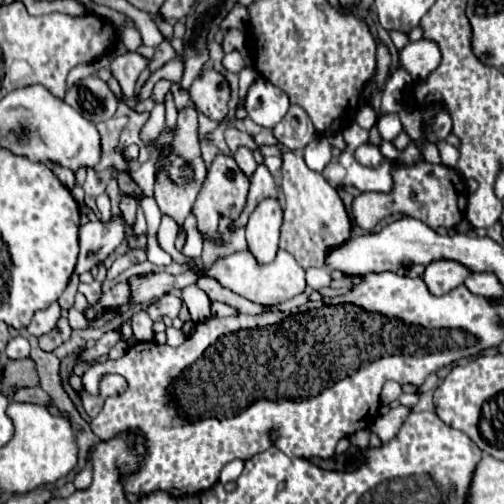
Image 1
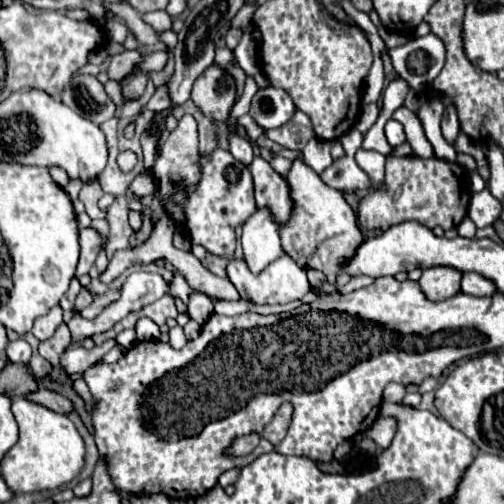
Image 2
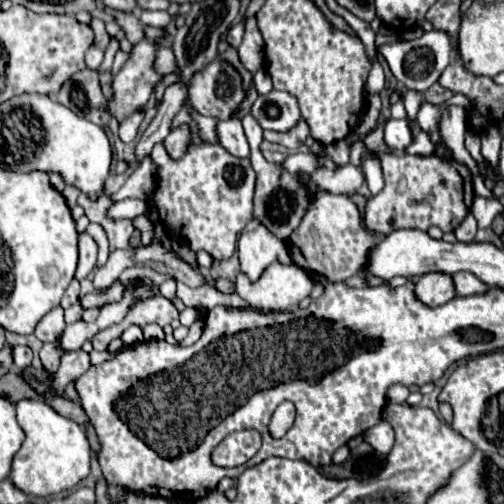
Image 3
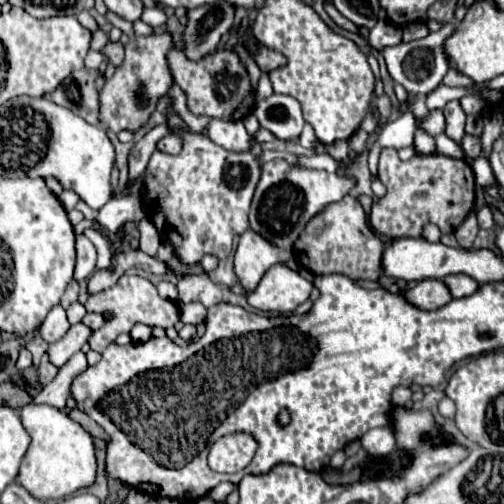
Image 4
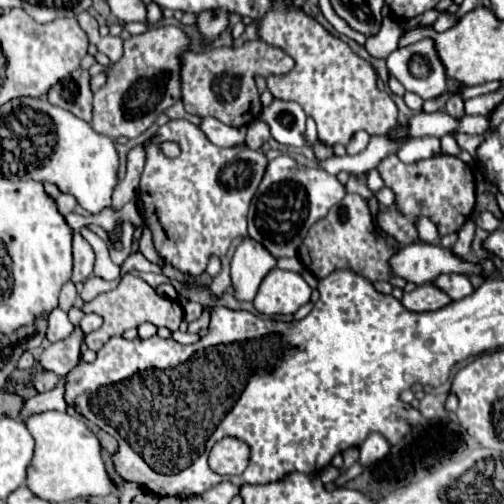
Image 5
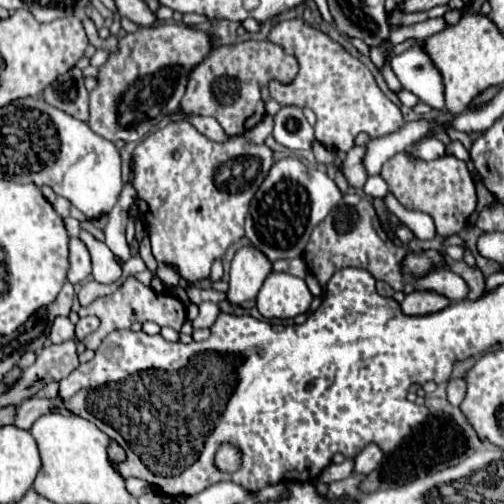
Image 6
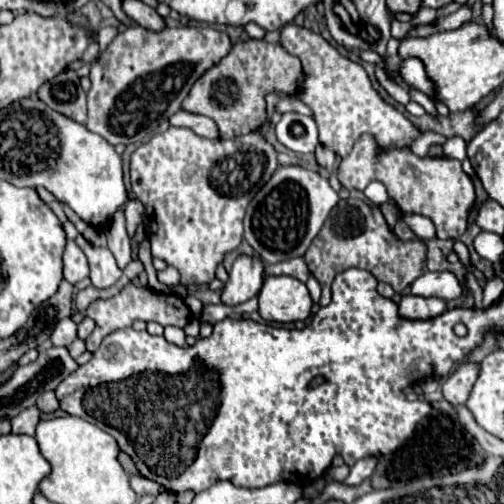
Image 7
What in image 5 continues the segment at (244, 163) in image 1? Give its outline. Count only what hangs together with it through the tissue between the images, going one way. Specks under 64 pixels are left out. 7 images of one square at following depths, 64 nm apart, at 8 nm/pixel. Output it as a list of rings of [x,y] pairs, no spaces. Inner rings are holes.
[[[204,118],[200,124],[200,130],[208,136],[210,142],[214,142],[216,146],[222,146],[222,148],[240,146],[240,144],[244,144],[244,138],[246,138],[246,126],[234,128],[216,118]]]

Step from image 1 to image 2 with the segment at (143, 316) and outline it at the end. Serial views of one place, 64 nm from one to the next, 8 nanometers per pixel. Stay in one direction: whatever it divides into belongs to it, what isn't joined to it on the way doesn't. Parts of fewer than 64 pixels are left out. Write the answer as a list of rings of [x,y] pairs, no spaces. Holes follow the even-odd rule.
[[[140,318],[136,322],[136,334],[138,334],[138,340],[158,340],[160,336],[160,330],[154,322],[150,322],[148,318]]]

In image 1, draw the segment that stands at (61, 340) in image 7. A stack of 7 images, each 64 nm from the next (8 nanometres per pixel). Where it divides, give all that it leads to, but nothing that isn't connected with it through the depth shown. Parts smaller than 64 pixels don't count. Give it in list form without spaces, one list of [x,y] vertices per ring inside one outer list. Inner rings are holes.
[[[52,302],[48,308],[34,312],[34,316],[32,316],[30,324],[26,326],[26,330],[34,336],[48,334],[56,326],[58,318],[60,318],[60,306],[58,306],[58,302]]]

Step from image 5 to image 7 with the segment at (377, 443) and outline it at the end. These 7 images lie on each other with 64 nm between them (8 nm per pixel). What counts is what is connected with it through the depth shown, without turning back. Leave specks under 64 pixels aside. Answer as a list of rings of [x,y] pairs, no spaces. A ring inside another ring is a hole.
[[[364,456],[364,458],[360,458],[360,460],[352,466],[350,476],[344,480],[344,484],[348,484],[348,486],[356,486],[356,484],[360,484],[364,478],[368,478],[368,476],[374,472],[376,462],[378,462],[376,456]]]

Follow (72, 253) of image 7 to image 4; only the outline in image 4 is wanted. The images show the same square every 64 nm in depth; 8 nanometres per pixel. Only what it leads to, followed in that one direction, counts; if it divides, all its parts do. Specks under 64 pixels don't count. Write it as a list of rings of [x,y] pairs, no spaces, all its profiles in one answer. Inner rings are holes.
[[[84,234],[76,236],[76,254],[78,258],[76,258],[74,278],[80,282],[80,280],[86,280],[96,268],[96,248]]]

